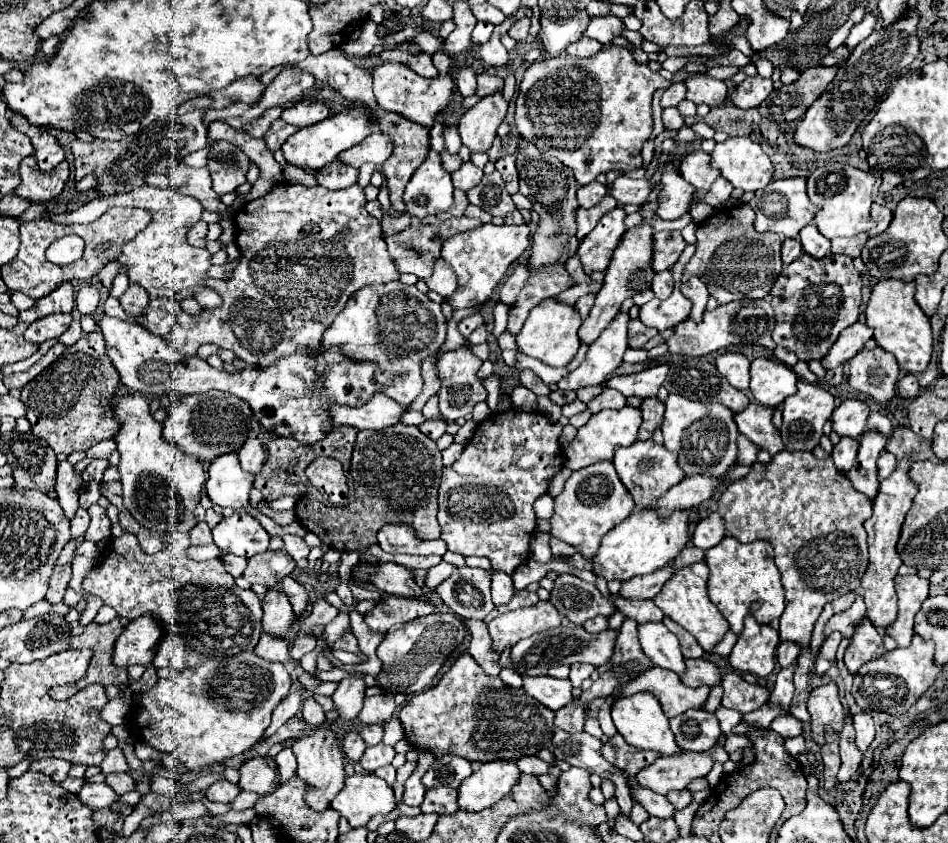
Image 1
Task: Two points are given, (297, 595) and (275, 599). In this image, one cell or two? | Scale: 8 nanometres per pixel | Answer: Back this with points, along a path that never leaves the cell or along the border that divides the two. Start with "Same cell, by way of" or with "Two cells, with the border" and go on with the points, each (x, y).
Two cells, with the border (279, 587), (287, 594), (287, 597), (291, 602), (295, 617), (297, 619)

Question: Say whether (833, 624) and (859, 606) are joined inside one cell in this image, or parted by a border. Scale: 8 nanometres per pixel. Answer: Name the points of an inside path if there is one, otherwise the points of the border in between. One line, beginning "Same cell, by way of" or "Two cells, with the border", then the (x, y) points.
Same cell, by way of (845, 615)

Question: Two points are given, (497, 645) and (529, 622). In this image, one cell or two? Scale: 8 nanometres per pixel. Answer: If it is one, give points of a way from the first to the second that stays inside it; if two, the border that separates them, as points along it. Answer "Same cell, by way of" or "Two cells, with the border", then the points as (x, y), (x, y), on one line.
Same cell, by way of (509, 627)

